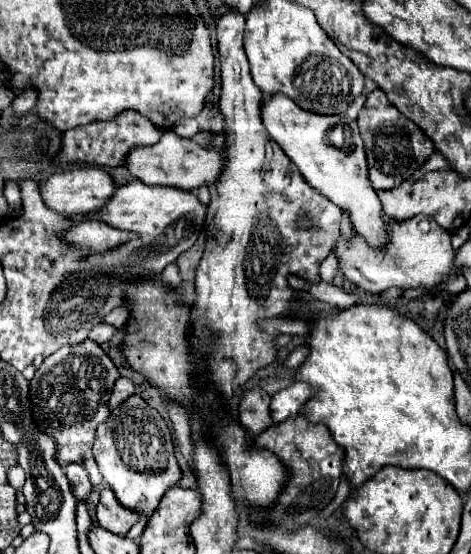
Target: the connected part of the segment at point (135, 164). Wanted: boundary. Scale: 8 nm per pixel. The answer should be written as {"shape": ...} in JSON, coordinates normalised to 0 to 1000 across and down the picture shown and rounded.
{"shape":[[[346,238],[342,253],[325,264],[291,264],[274,274],[274,282],[265,282],[265,300],[274,303],[274,310],[295,321],[308,332],[321,336],[372,336],[384,343],[414,343],[423,336],[444,336],[452,332],[473,303],[473,278],[431,267],[423,260],[414,260],[410,253],[384,249],[372,238]]]}

